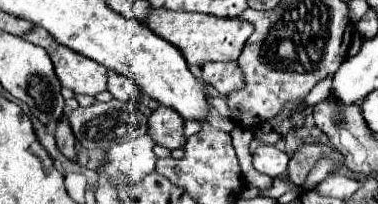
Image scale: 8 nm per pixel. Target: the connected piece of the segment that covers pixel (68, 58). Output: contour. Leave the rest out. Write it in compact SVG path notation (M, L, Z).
M36 27L32 33L26 35L26 39L48 51L62 87L72 89L74 93L82 93L82 95L98 95L106 91L108 71L104 65L60 45L42 27Z

